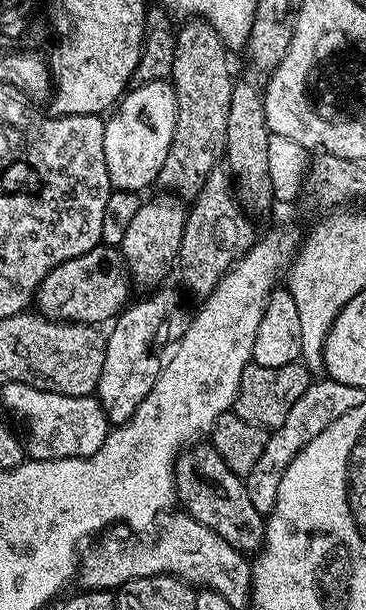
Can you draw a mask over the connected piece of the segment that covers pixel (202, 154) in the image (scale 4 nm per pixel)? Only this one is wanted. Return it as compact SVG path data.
M187 20L184 26L180 25L175 39L175 55L173 68L169 79L175 87L177 112L175 113L175 131L173 144L169 144L169 156L165 156L165 164L161 168L157 179L160 191L180 200L194 200L201 192L205 180L220 165L227 148L227 125L229 124L229 100L233 96L235 82L231 78L231 66L227 63L229 51L223 45L223 38L214 26L206 20Z

